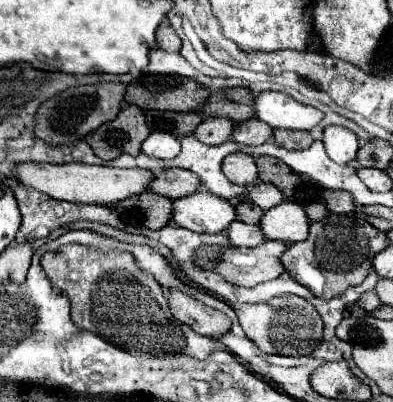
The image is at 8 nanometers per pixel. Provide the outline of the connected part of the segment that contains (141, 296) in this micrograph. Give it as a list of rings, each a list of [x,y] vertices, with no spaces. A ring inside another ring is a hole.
[[[68,244],[60,252],[46,252],[42,268],[50,284],[68,296],[72,304],[72,322],[88,332],[94,332],[122,350],[140,350],[150,354],[188,354],[206,360],[214,350],[224,350],[224,344],[214,338],[192,332],[180,324],[168,310],[168,302],[160,284],[138,270],[130,252],[98,254],[90,248]]]

